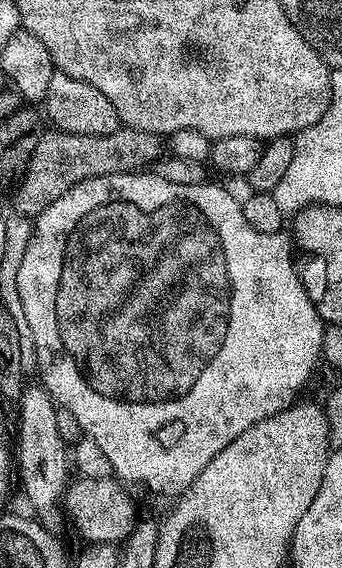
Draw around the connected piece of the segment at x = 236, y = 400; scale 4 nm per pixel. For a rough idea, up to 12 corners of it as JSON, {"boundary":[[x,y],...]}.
{"boundary":[[91,177],[18,273],[40,382],[180,497],[326,324],[212,181]]}

